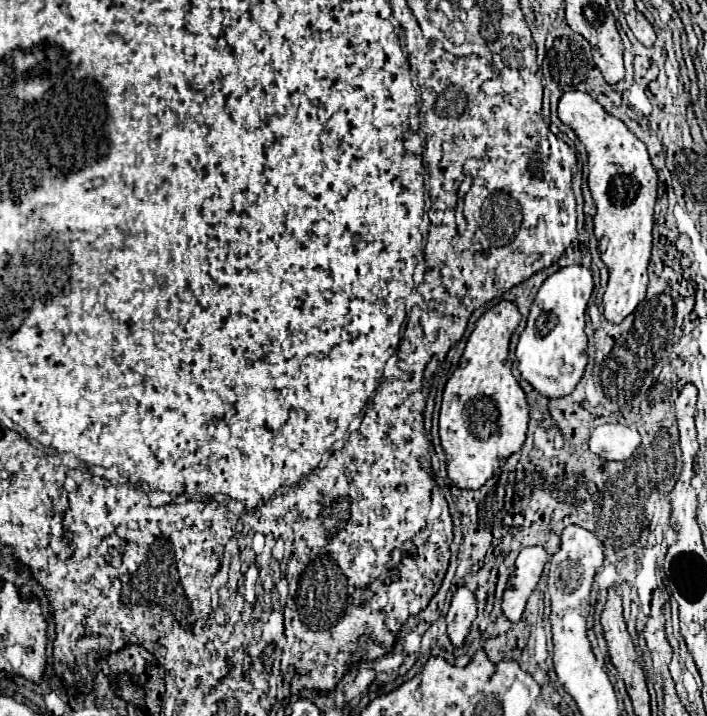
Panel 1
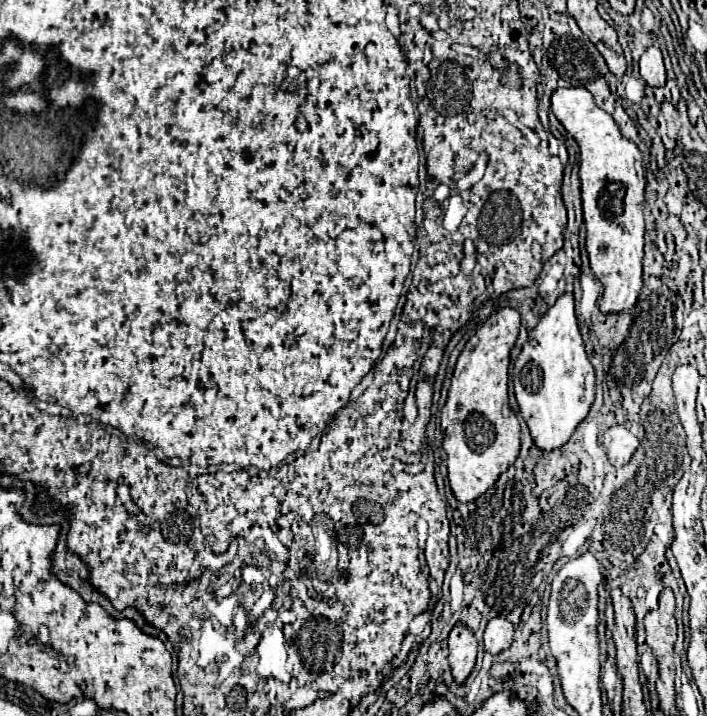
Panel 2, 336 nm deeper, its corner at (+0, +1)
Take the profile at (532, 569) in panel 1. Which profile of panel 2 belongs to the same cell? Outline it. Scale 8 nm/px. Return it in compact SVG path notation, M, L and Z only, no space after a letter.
M493 617L487 623L487 629L483 633L483 645L485 651L491 655L499 655L501 651L505 651L511 643L513 643L513 623L505 617Z

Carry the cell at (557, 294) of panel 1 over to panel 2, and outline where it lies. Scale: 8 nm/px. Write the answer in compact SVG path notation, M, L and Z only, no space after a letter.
M563 293L529 333L529 341L513 365L513 385L521 415L535 445L543 451L561 447L589 413L595 397L595 371L585 353L573 293Z

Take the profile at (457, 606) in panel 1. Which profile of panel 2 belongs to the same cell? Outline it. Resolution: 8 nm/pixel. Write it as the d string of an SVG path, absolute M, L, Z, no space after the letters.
M459 621L449 633L449 665L457 683L463 683L473 671L477 657L477 639L473 631Z

